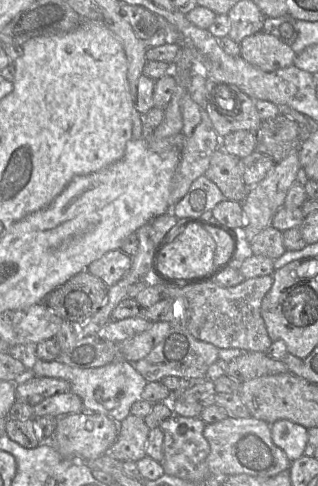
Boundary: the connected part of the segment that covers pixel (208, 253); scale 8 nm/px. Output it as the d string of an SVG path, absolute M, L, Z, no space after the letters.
M189 225L178 240L162 250L159 271L172 280L206 277L211 269L214 242L202 227Z

